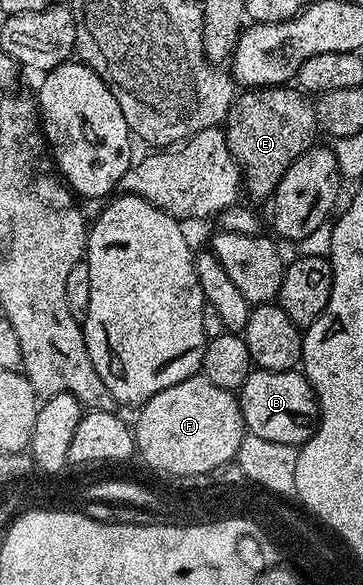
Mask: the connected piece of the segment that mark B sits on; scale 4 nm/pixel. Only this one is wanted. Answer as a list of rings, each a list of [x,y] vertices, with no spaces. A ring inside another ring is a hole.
[[[254,370],[249,373],[247,382],[239,389],[239,403],[248,435],[257,435],[259,438],[265,438],[267,442],[300,446],[306,444],[317,431],[321,406],[317,402],[317,393],[313,391],[304,371],[263,372]]]

